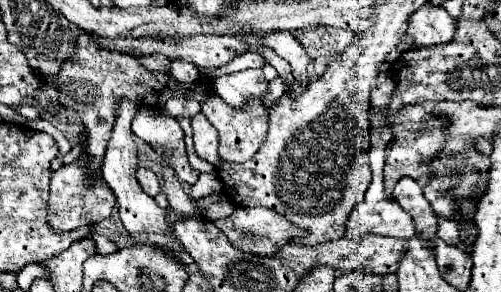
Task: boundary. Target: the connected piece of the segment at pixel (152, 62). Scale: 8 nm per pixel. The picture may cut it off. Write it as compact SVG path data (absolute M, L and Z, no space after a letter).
M142 56L140 64L150 72L170 72L172 62L166 60L166 56Z

